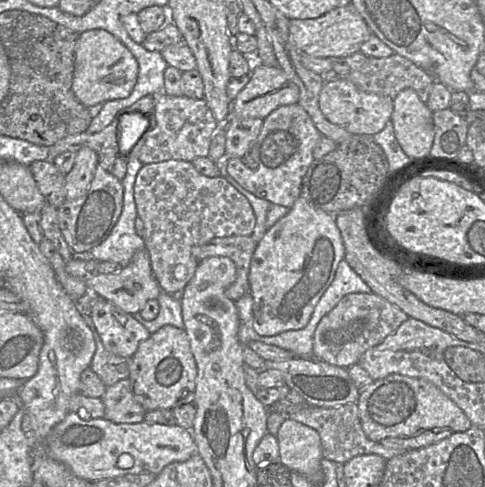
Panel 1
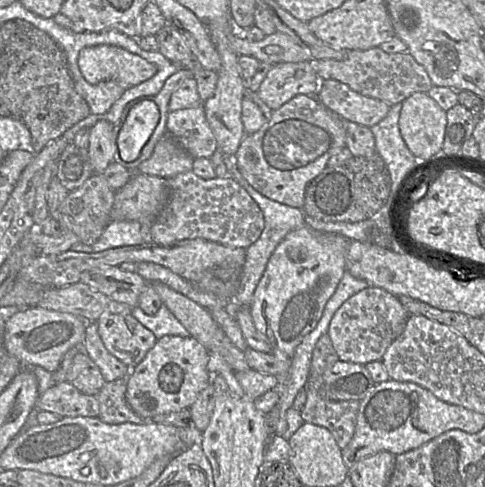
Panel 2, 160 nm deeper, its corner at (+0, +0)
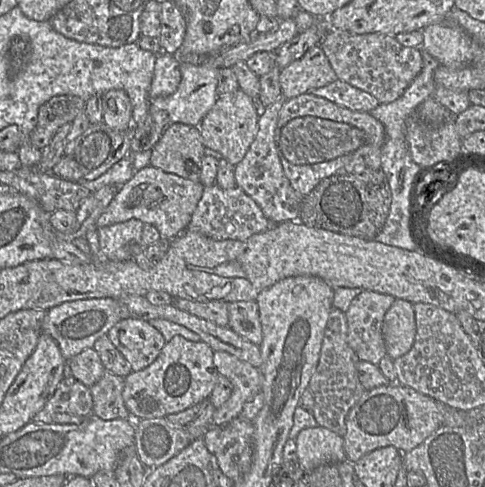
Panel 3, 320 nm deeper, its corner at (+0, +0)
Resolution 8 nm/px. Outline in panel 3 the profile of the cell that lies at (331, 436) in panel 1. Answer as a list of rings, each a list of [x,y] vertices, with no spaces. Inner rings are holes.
[[[332,306],[324,332],[319,361],[308,385],[314,397],[312,414],[318,426],[325,427],[341,437],[346,433],[346,417],[350,409],[366,391],[359,381],[356,369],[360,360],[347,343],[347,333],[346,314]]]

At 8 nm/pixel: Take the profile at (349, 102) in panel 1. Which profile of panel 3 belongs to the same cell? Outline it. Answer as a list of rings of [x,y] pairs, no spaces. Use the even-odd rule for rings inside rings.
[[[336,80],[325,87],[312,90],[310,93],[351,111],[370,113],[380,104],[372,95],[341,80]]]

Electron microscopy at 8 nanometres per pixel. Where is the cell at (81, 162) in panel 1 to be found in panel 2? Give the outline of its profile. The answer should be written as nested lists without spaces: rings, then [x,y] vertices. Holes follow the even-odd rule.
[[[99,120],[89,129],[87,151],[93,174],[102,174],[106,167],[114,162],[112,135],[113,124],[106,120]]]

